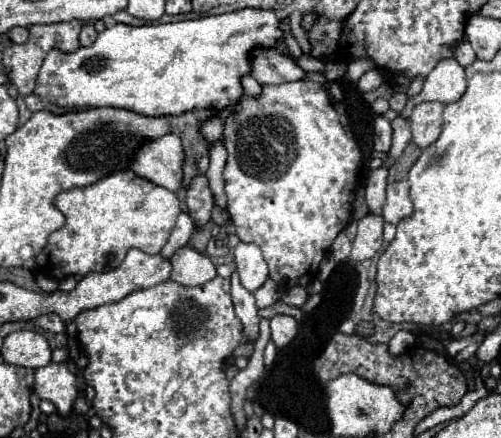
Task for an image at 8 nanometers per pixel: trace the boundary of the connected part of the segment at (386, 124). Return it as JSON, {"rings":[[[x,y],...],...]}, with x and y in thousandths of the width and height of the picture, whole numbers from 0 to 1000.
{"rings":[[[752,263],[747,272],[745,292],[745,342],[756,349],[776,349],[780,313],[784,313],[780,276],[772,276],[764,263]]]}

